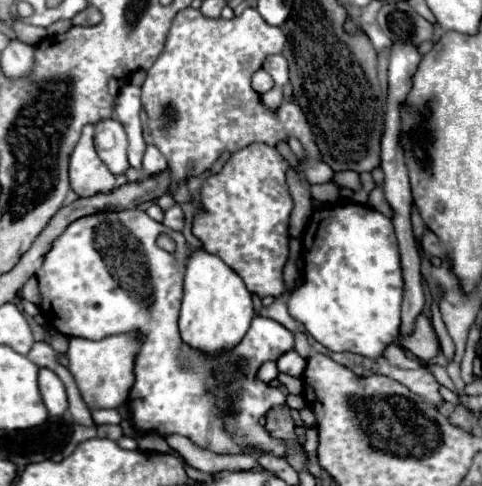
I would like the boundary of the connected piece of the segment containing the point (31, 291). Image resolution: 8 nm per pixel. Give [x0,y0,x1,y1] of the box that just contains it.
[21,277,41,307]

